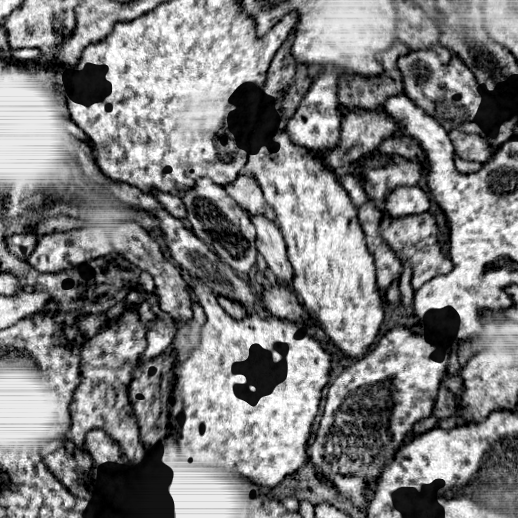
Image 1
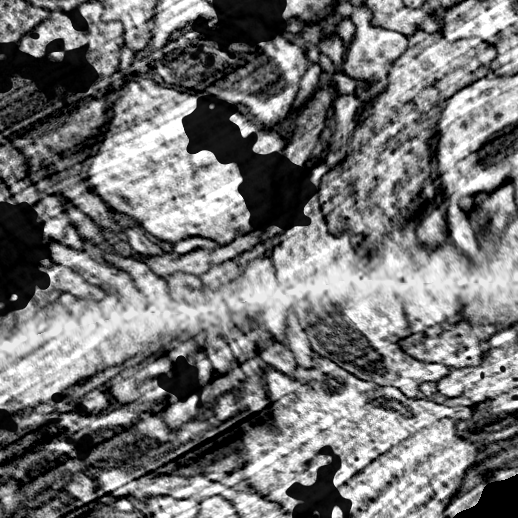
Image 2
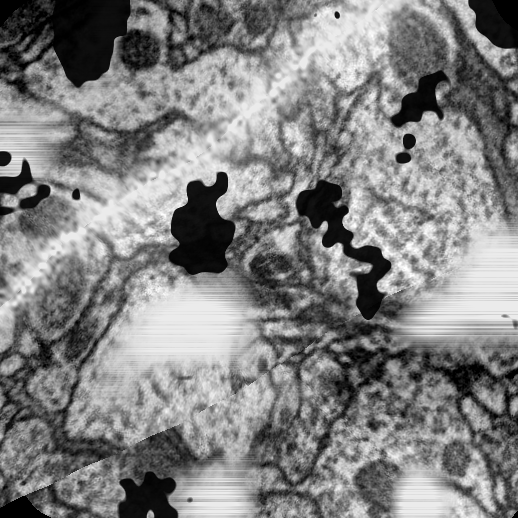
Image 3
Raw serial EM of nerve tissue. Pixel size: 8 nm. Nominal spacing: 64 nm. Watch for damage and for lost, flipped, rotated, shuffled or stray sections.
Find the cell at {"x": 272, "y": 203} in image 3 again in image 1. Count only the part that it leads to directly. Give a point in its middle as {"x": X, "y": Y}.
{"x": 246, "y": 193}

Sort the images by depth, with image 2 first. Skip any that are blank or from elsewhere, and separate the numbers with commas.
2, 1, 3

